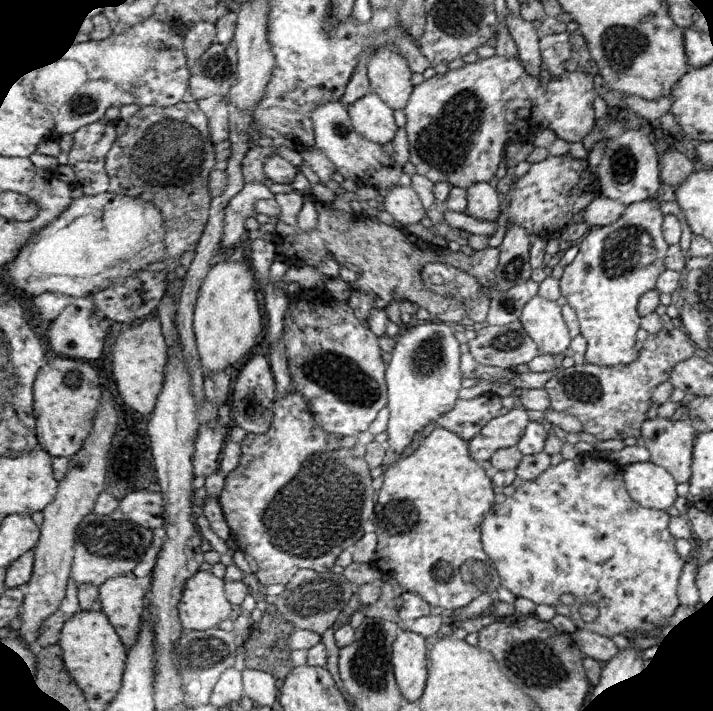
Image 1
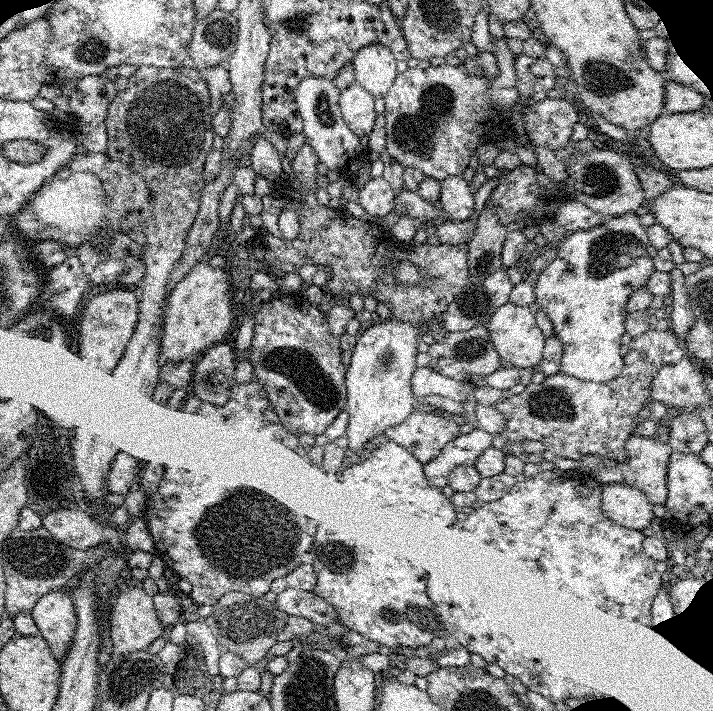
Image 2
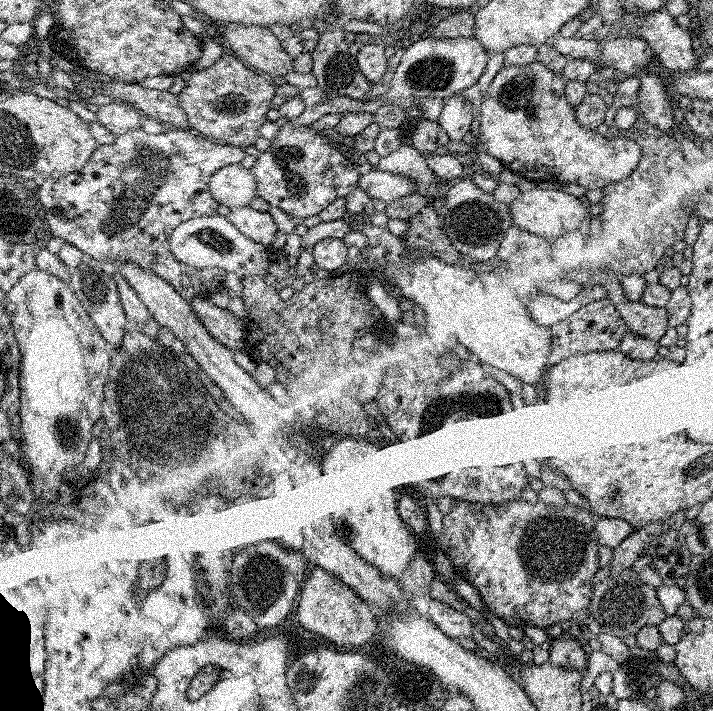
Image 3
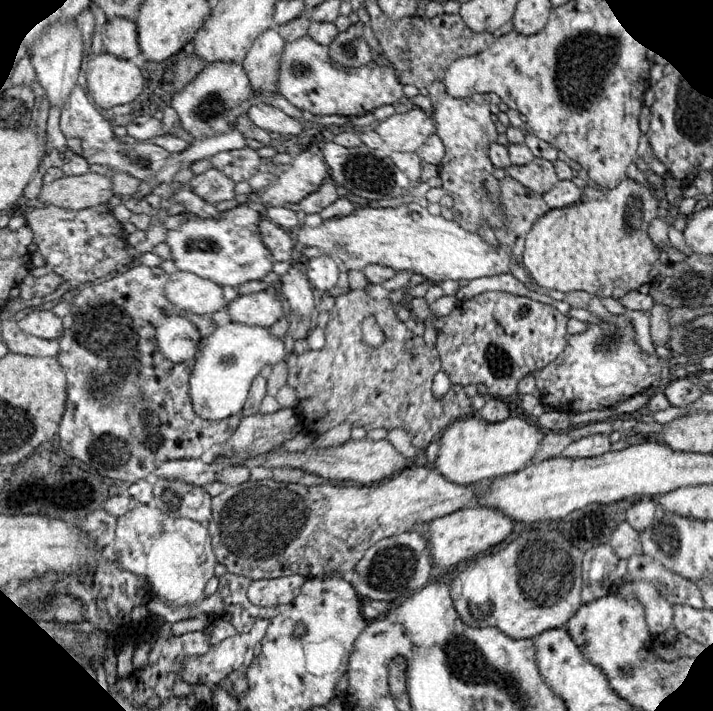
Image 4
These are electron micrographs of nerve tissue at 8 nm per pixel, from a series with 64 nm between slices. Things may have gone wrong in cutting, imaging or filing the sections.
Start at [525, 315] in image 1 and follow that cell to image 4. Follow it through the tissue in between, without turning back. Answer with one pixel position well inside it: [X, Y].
[404, 132]

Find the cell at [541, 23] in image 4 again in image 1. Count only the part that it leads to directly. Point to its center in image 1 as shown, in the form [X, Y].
[648, 485]

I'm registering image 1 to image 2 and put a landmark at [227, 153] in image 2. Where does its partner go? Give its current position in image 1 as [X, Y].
[232, 167]

